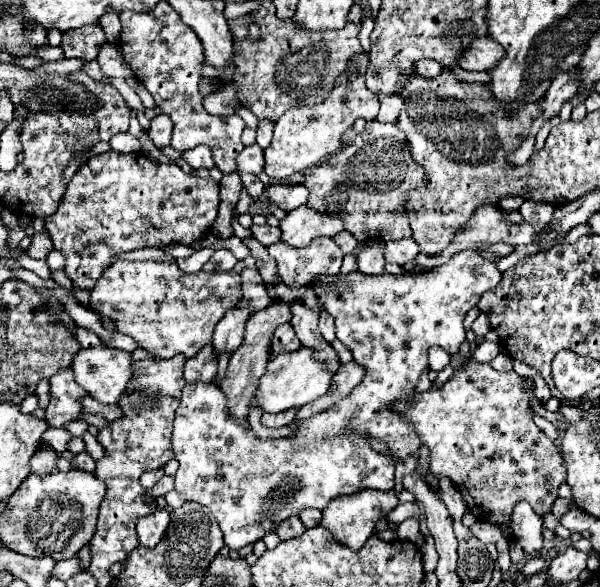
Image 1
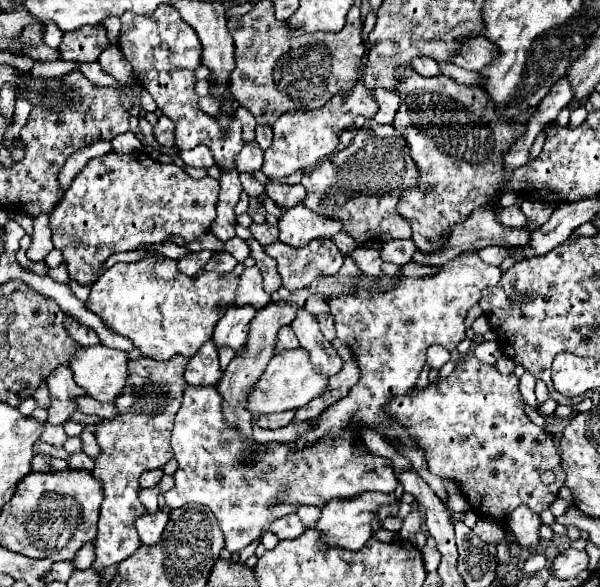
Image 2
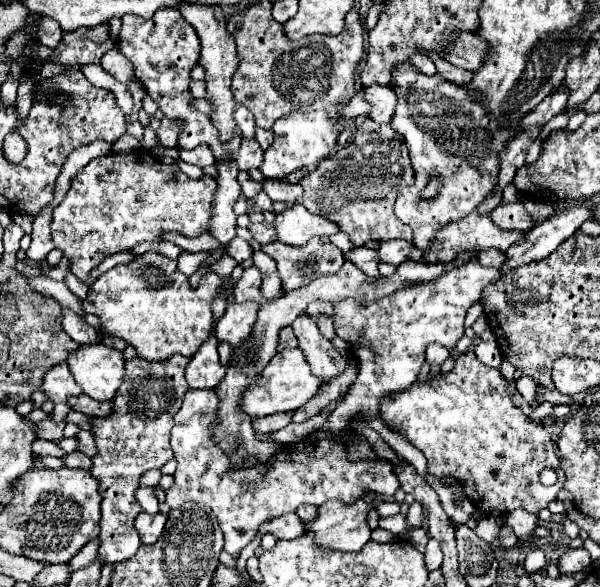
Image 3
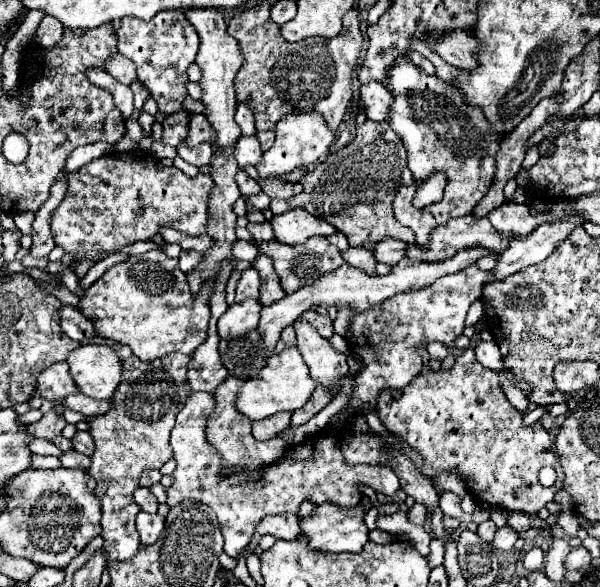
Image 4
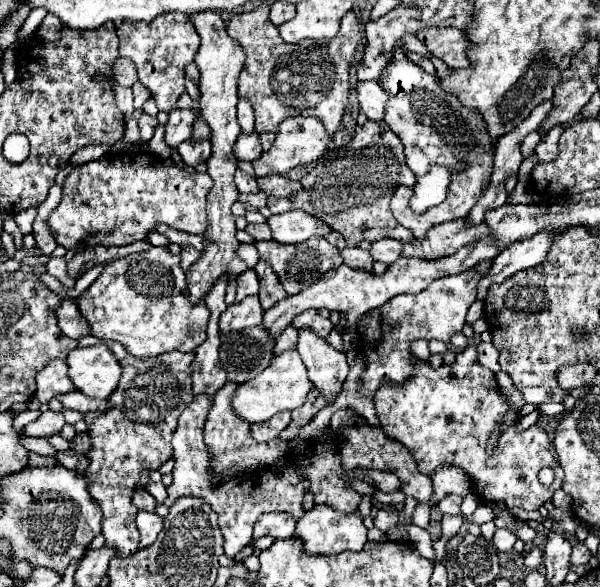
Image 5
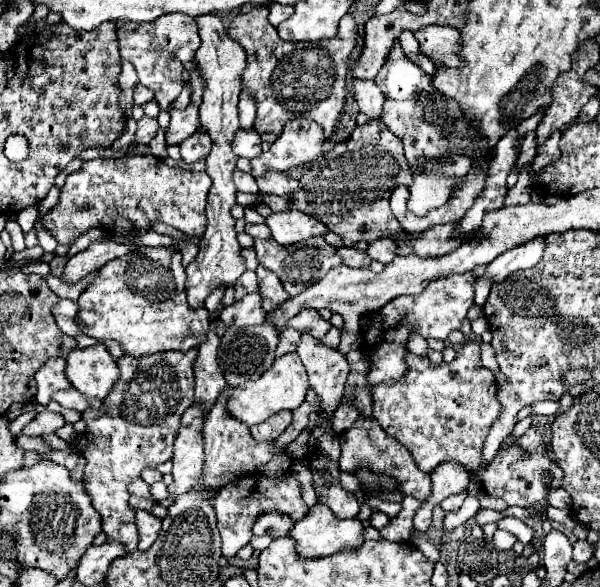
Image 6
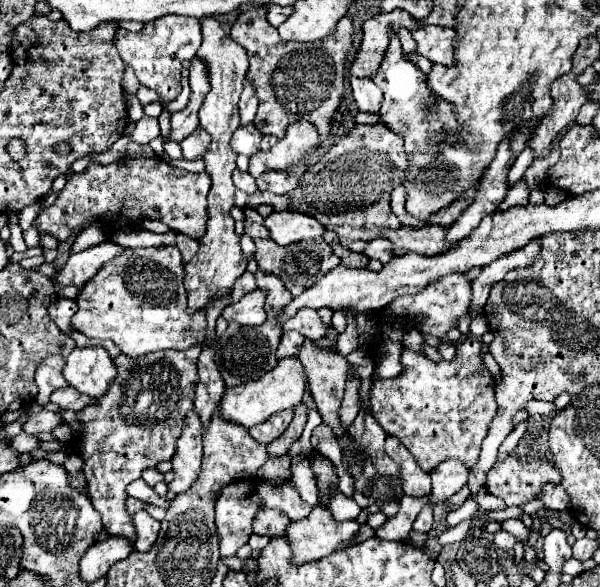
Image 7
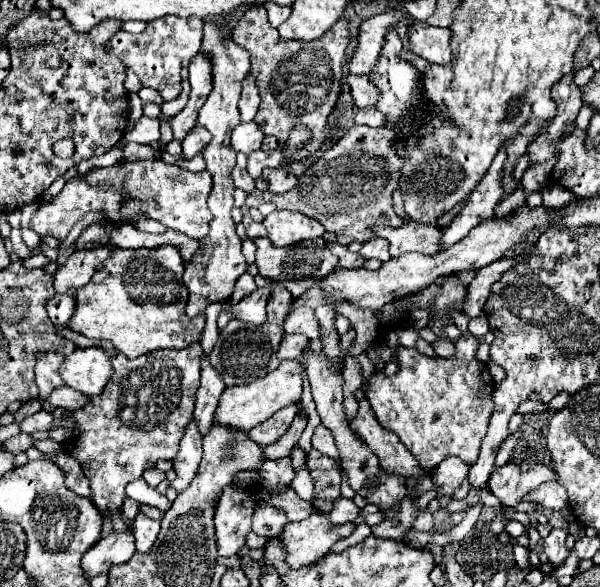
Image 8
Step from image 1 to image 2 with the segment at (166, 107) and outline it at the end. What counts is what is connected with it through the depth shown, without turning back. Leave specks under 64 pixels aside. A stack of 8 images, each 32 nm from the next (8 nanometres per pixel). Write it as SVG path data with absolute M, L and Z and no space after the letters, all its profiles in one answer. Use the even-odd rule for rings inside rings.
M168 4L156 8L152 16L124 12L120 20L122 20L122 32L118 46L124 58L132 64L134 76L152 94L162 114L170 116L172 122L176 124L174 148L190 150L204 144L212 150L212 156L220 170L228 172L236 168L234 158L244 146L240 138L242 122L236 116L232 116L230 128L224 130L214 116L204 114L198 106L200 96L196 94L196 68L202 64L202 46L196 32L188 24L184 24L184 20L180 20L180 14Z

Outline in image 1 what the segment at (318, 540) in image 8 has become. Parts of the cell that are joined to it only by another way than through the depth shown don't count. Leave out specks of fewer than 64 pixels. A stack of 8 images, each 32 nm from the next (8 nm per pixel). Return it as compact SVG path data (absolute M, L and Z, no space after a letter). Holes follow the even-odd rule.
M362 490L356 494L348 494L348 496L340 496L336 500L332 500L324 510L322 510L322 526L326 526L336 540L340 540L342 544L348 544L348 548L362 548L364 542L374 534L374 526L378 520L386 518L390 510L394 510L398 506L398 496L394 490L382 492L382 490Z

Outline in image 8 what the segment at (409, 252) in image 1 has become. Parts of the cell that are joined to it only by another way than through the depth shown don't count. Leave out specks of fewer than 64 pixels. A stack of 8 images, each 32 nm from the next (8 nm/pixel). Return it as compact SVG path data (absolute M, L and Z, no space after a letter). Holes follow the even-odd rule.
M372 238L372 240L368 240L364 246L362 246L362 250L360 250L360 254L364 256L364 258L378 258L380 262L388 262L390 260L390 252L388 252L388 240L384 240L384 238Z

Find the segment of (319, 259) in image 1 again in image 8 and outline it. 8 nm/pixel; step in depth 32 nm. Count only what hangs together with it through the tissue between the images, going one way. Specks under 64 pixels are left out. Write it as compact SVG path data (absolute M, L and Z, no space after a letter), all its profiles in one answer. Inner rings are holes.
M256 238L252 240L256 244L256 266L260 270L262 276L274 278L278 282L284 284L284 288L296 298L302 296L320 276L326 276L328 272L332 272L332 268L336 268L338 258L328 250L324 238L314 238L314 240L302 240L298 244L292 246L284 246L278 248L274 246L268 238Z

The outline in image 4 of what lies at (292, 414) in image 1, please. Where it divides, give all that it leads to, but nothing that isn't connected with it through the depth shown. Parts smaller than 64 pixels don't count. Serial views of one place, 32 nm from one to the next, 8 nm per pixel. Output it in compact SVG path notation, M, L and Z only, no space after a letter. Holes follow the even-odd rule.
M280 412L276 416L270 416L270 418L264 418L264 420L256 420L252 428L252 434L256 440L270 440L274 438L280 430L284 430L290 422L290 412Z

